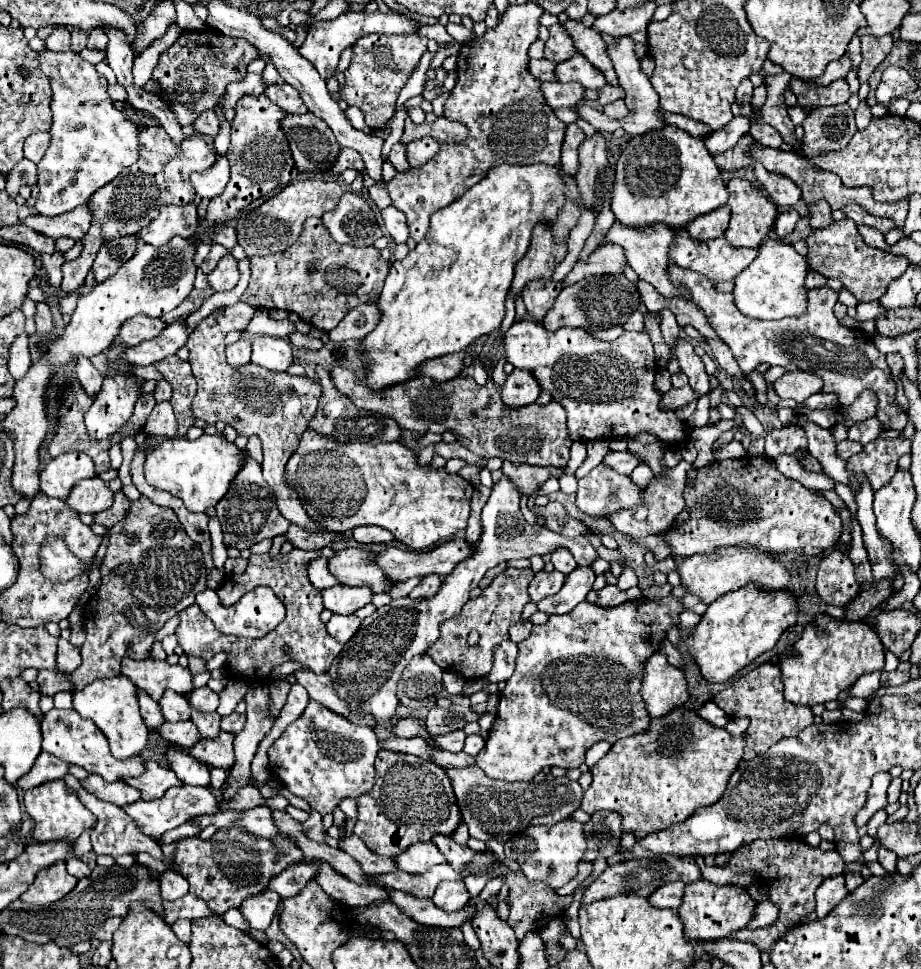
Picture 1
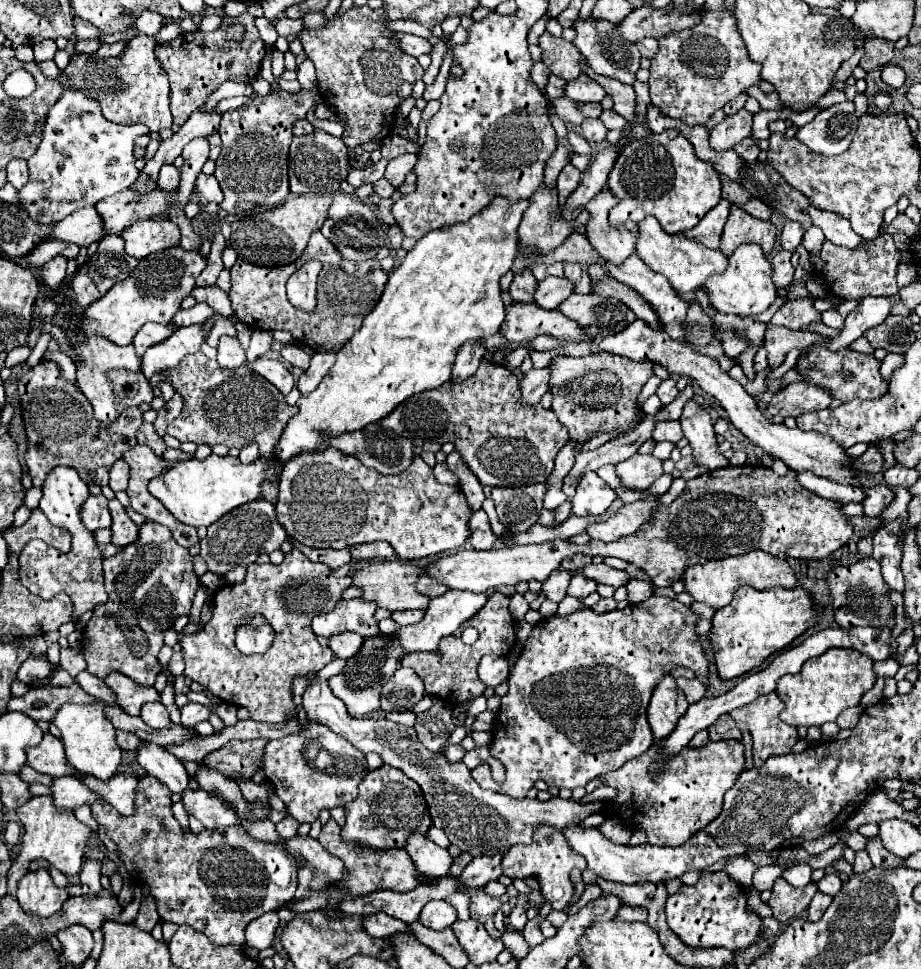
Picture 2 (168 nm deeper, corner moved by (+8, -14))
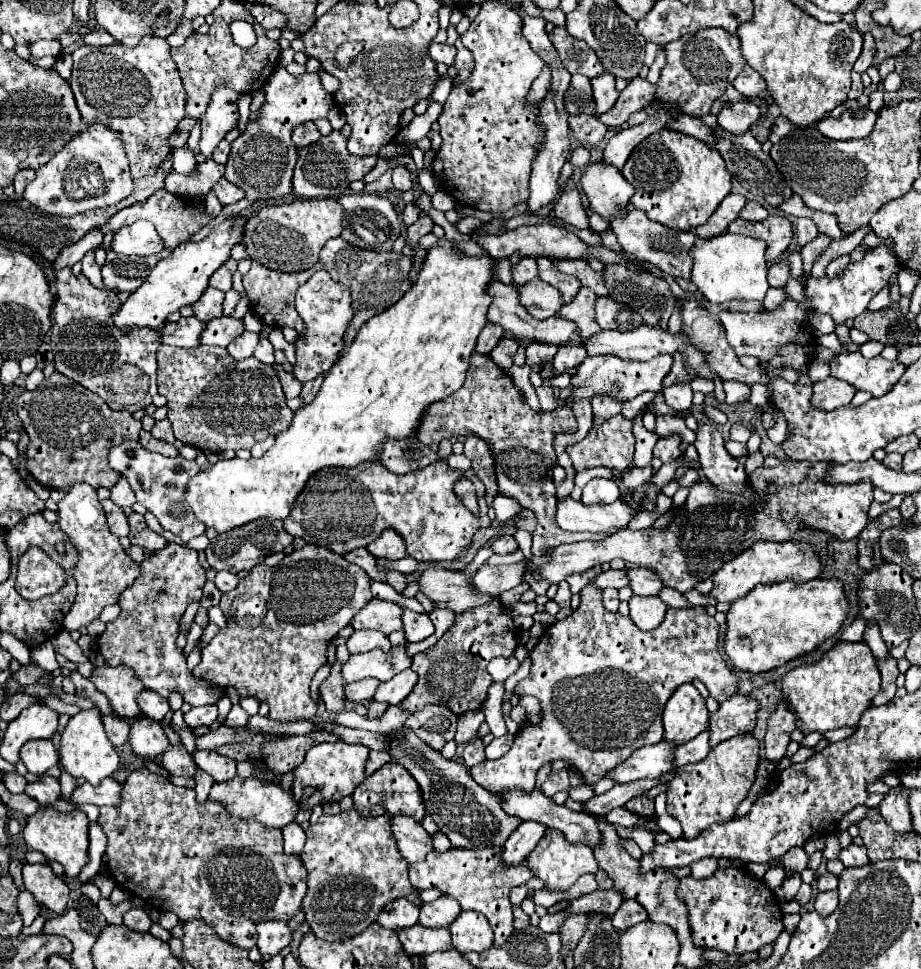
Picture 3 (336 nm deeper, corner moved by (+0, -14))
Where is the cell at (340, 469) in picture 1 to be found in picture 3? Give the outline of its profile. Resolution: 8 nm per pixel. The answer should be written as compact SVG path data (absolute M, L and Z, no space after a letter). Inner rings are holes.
M368 460L368 462L362 462L354 468L330 466L330 468L322 468L316 474L312 474L308 478L306 486L302 488L302 492L296 496L292 510L290 510L290 516L284 520L284 530L290 536L304 538L308 544L326 546L336 554L346 554L354 548L368 546L384 530L392 528L394 532L398 532L402 536L402 540L406 542L406 550L414 560L418 560L418 562L442 562L442 560L456 560L462 552L466 552L470 548L472 536L476 534L476 530L488 528L490 524L492 524L492 520L488 518L488 506L484 500L484 486L472 470L454 472L448 468L446 460L436 460L422 470L398 476L398 474L392 474L390 470L386 470L380 462ZM462 478L468 478L476 486L476 498L478 498L478 508L480 508L478 514L470 512L462 504L460 496L454 492L454 484Z

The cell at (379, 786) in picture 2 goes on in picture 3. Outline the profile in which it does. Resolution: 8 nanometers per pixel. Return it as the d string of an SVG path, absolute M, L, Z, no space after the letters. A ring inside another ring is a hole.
M388 762L380 770L376 770L374 774L370 774L354 790L352 798L354 798L354 810L358 812L360 818L370 818L374 806L384 808L390 818L394 818L394 816L410 816L416 822L422 822L422 818L426 816L426 808L424 808L420 786L416 786L416 780L406 772L406 768L402 768L396 762Z

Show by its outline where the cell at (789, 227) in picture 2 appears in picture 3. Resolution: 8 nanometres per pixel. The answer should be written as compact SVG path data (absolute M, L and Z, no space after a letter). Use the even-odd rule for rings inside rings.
M798 218L796 220L796 240L802 248L806 242L810 242L814 236L818 236L818 228L810 218Z

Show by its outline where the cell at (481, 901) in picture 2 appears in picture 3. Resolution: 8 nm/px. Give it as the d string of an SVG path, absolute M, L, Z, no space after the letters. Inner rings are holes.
M452 848L448 852L432 852L424 862L410 864L410 878L412 886L422 892L430 888L438 888L442 894L452 896L460 902L462 910L482 912L494 930L494 946L500 948L514 932L512 928L512 906L508 900L508 892L516 884L524 884L532 878L528 866L520 864L516 870L504 870L500 866L500 850L466 850L466 848Z

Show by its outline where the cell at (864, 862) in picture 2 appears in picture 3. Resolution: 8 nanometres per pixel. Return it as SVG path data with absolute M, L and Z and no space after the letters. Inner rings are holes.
M850 844L848 848L844 848L840 852L840 860L848 868L852 868L852 866L864 866L864 864L870 862L868 854L866 854L866 846L856 846L856 844Z

